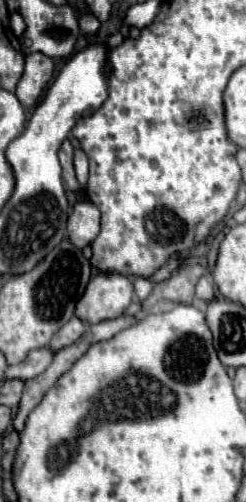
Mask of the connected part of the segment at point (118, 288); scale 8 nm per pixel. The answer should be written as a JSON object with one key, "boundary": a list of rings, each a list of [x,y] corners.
{"boundary":[[[101,272],[91,278],[85,294],[77,302],[77,318],[87,326],[105,318],[117,318],[125,312],[133,298],[133,282],[117,272]]]}

